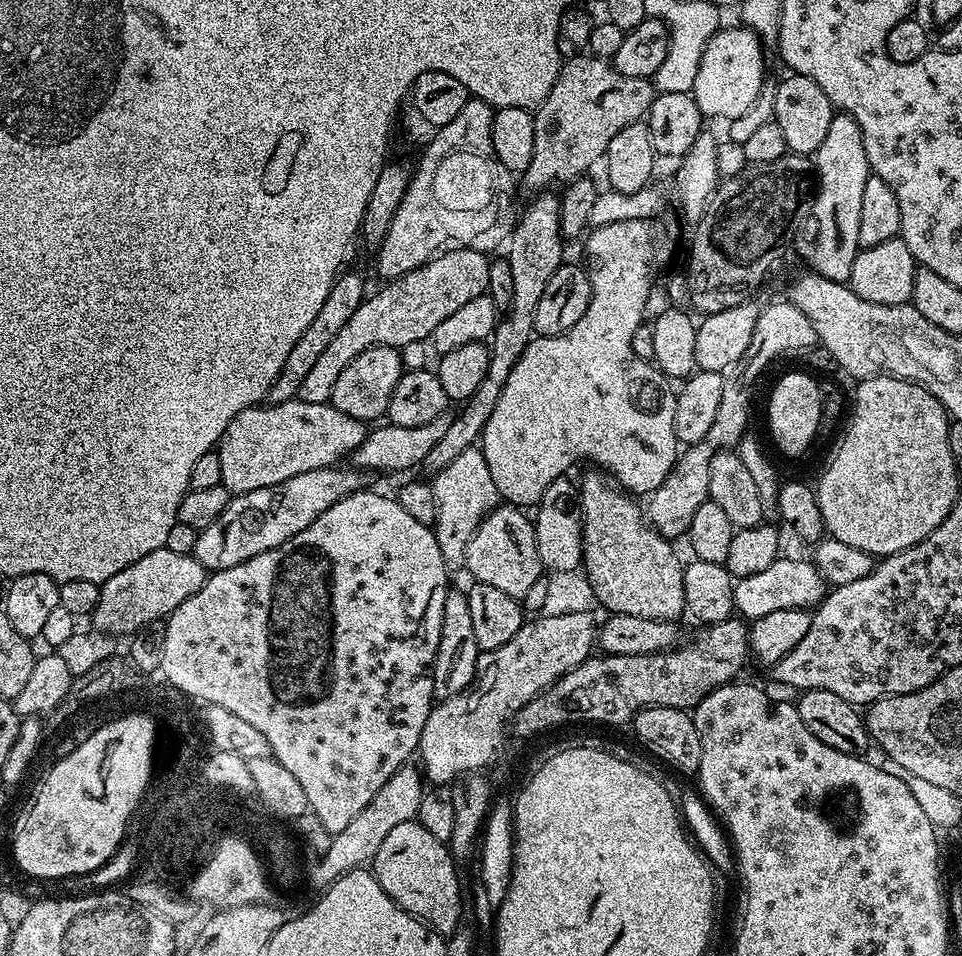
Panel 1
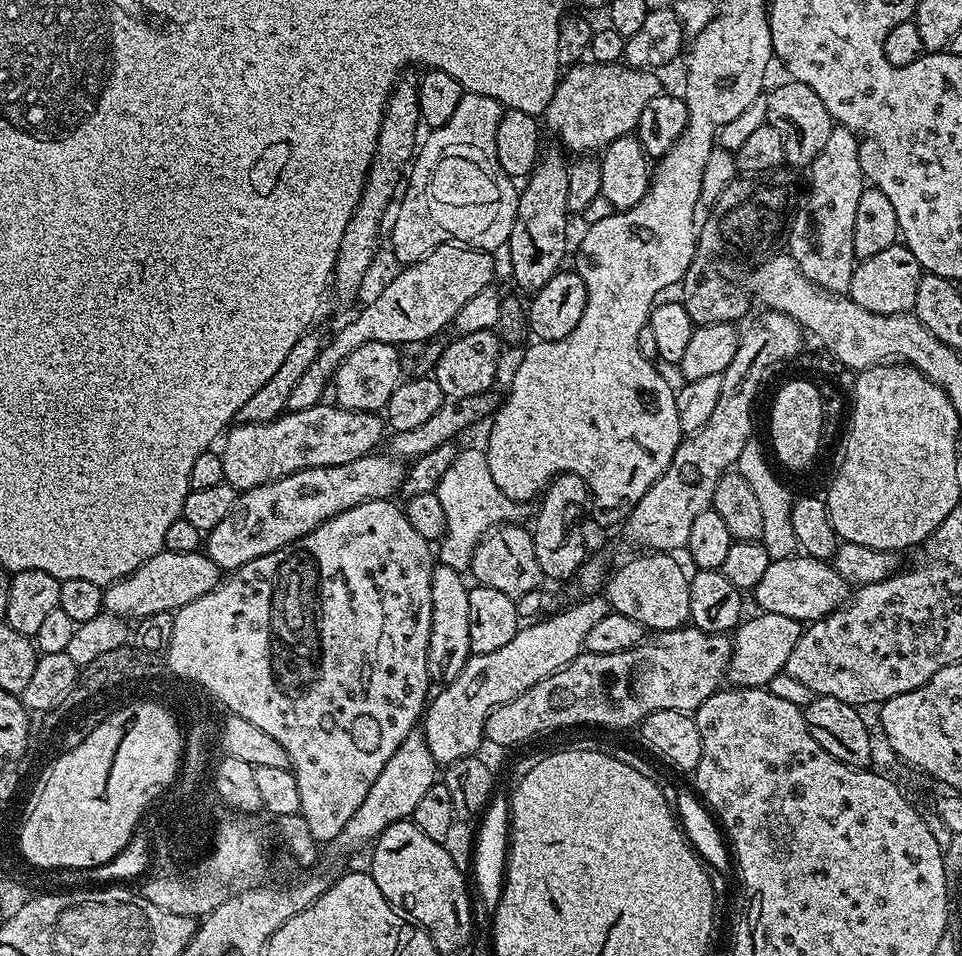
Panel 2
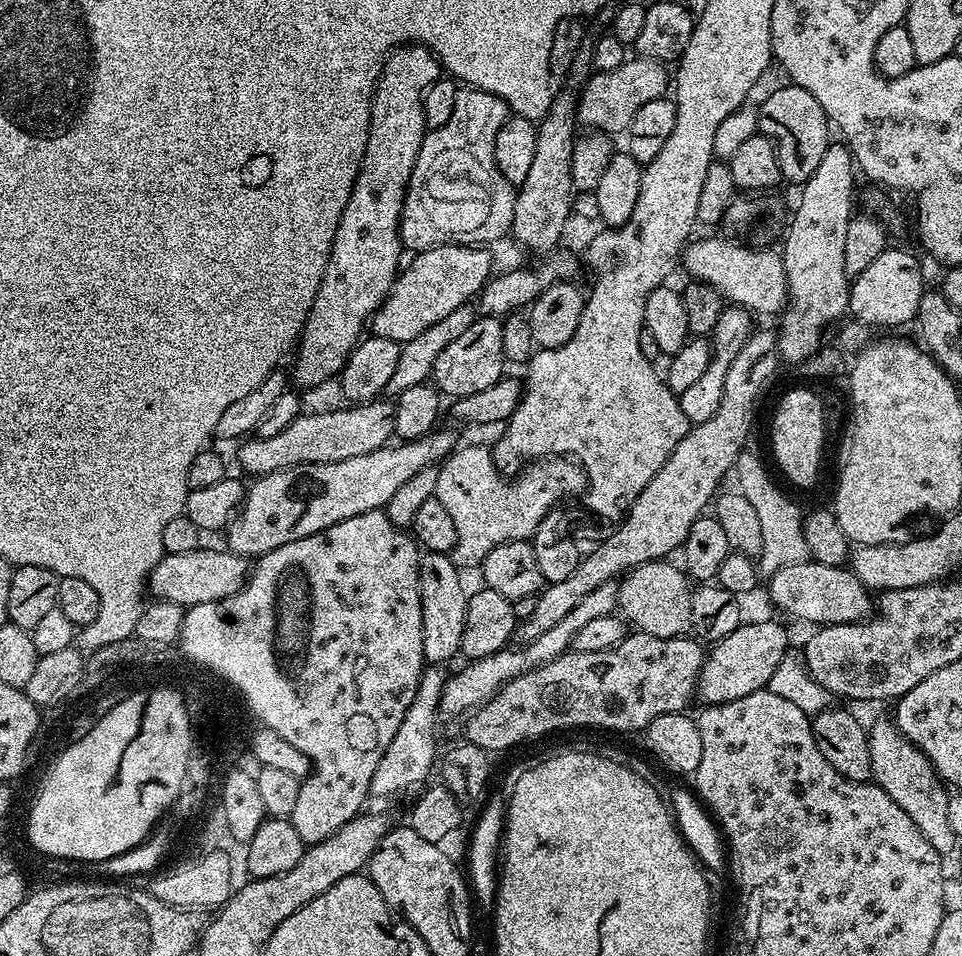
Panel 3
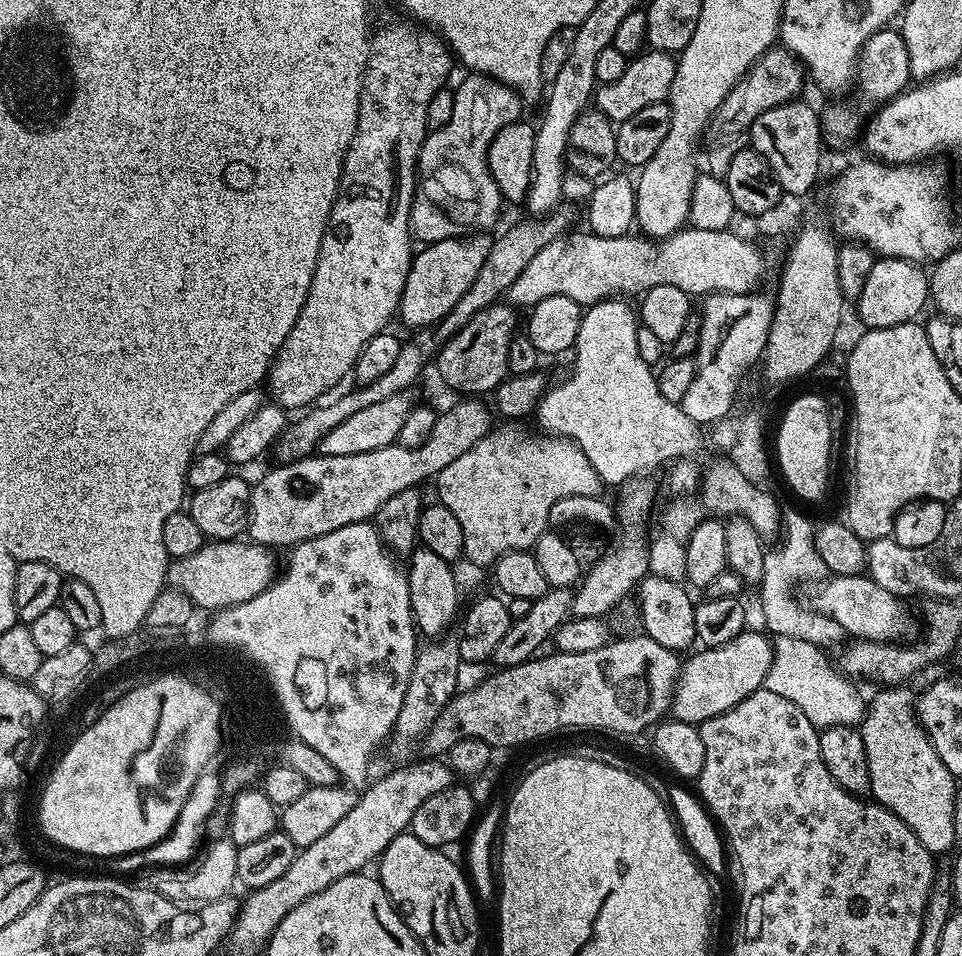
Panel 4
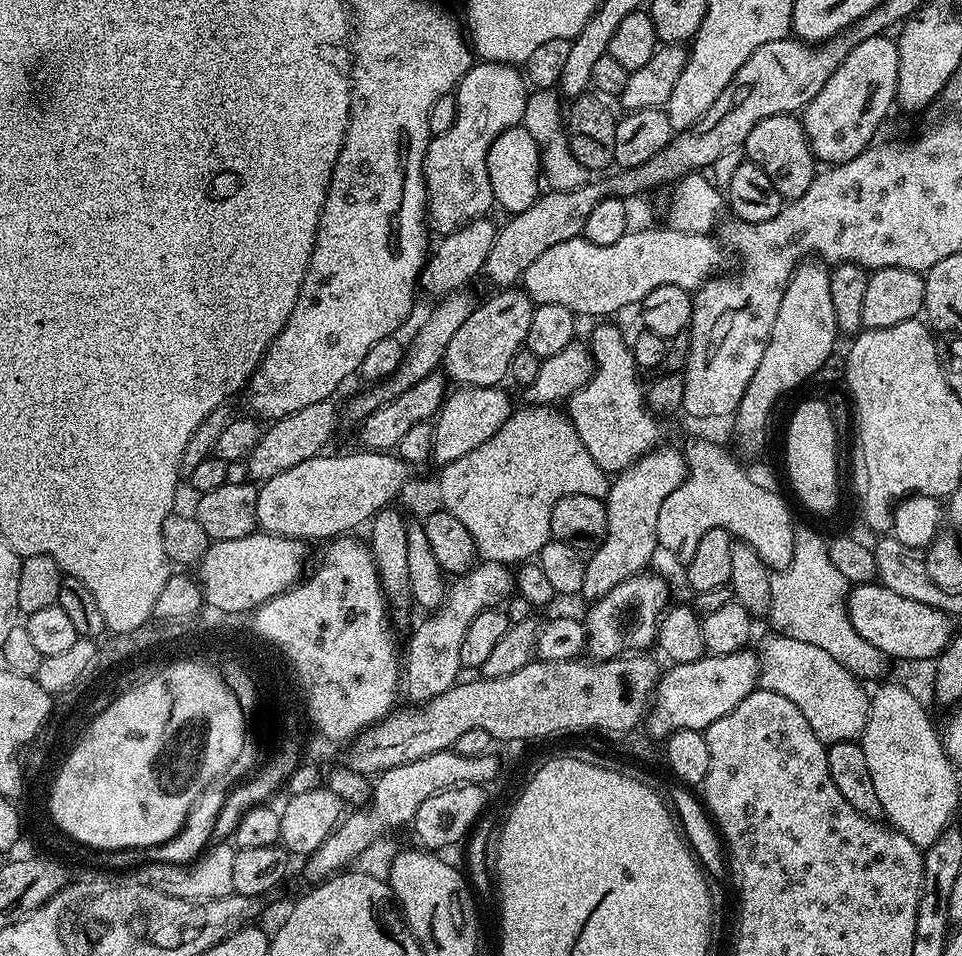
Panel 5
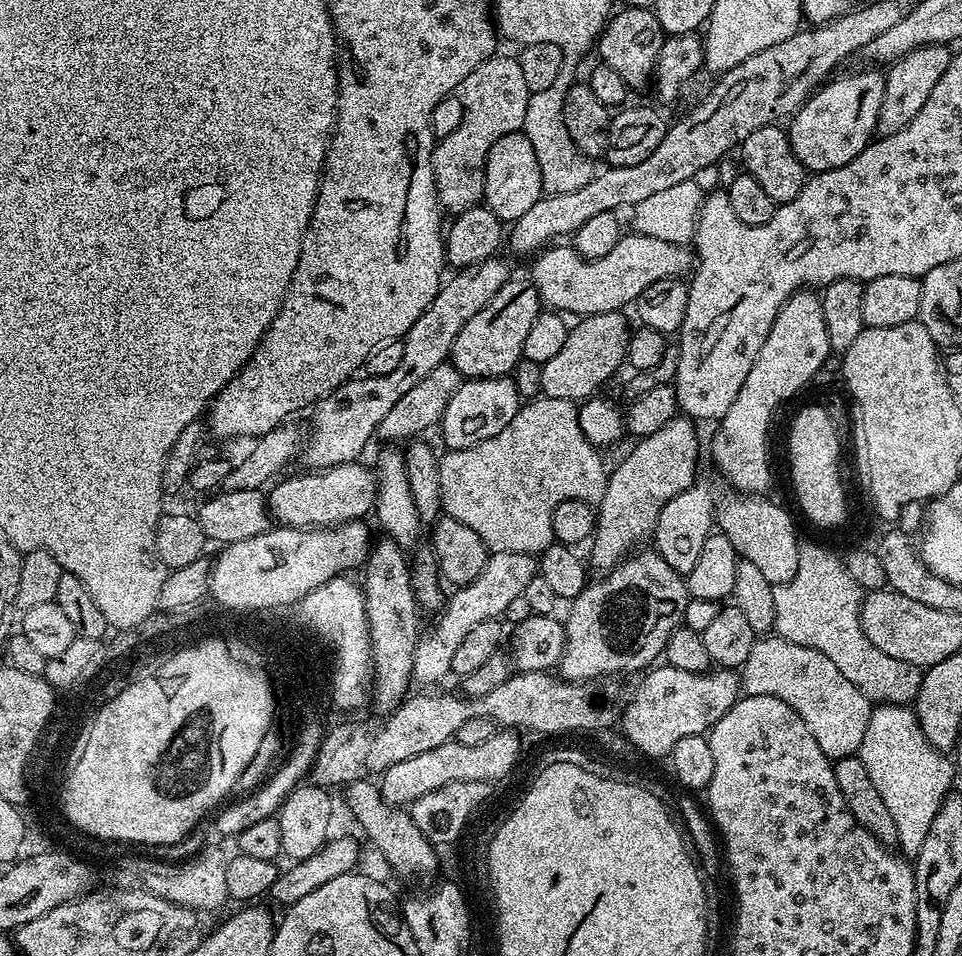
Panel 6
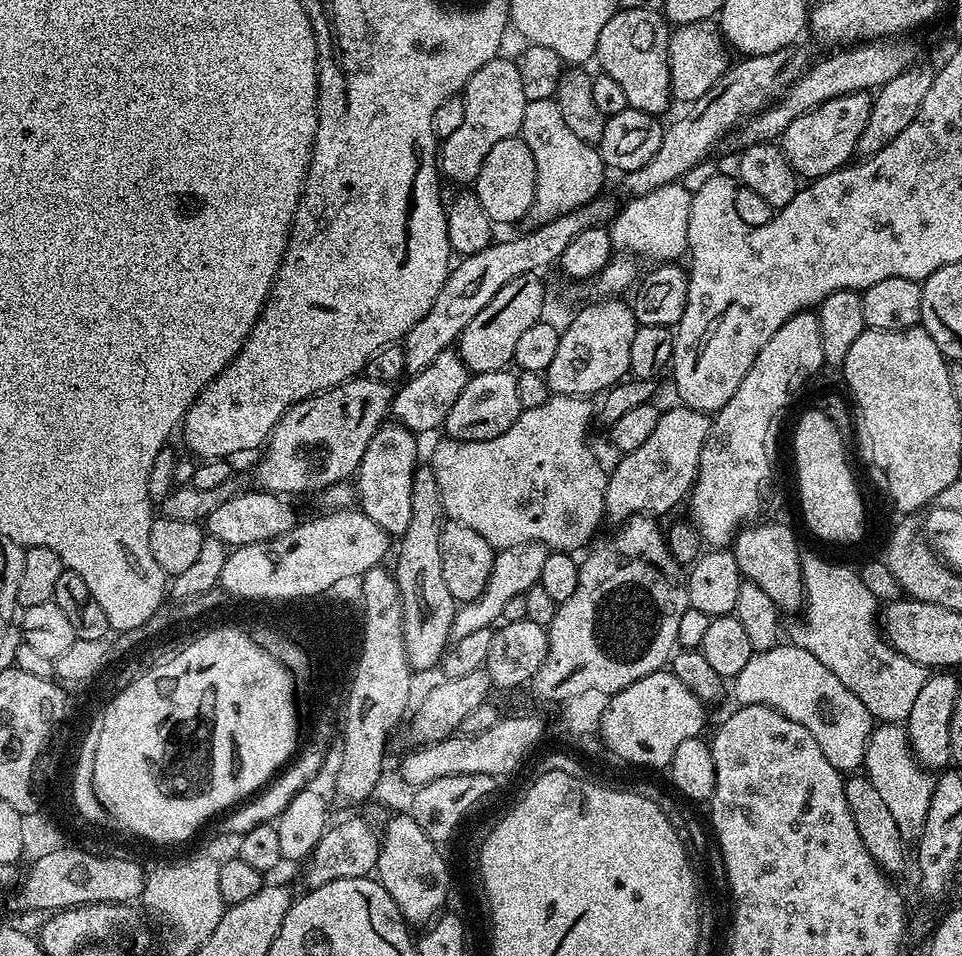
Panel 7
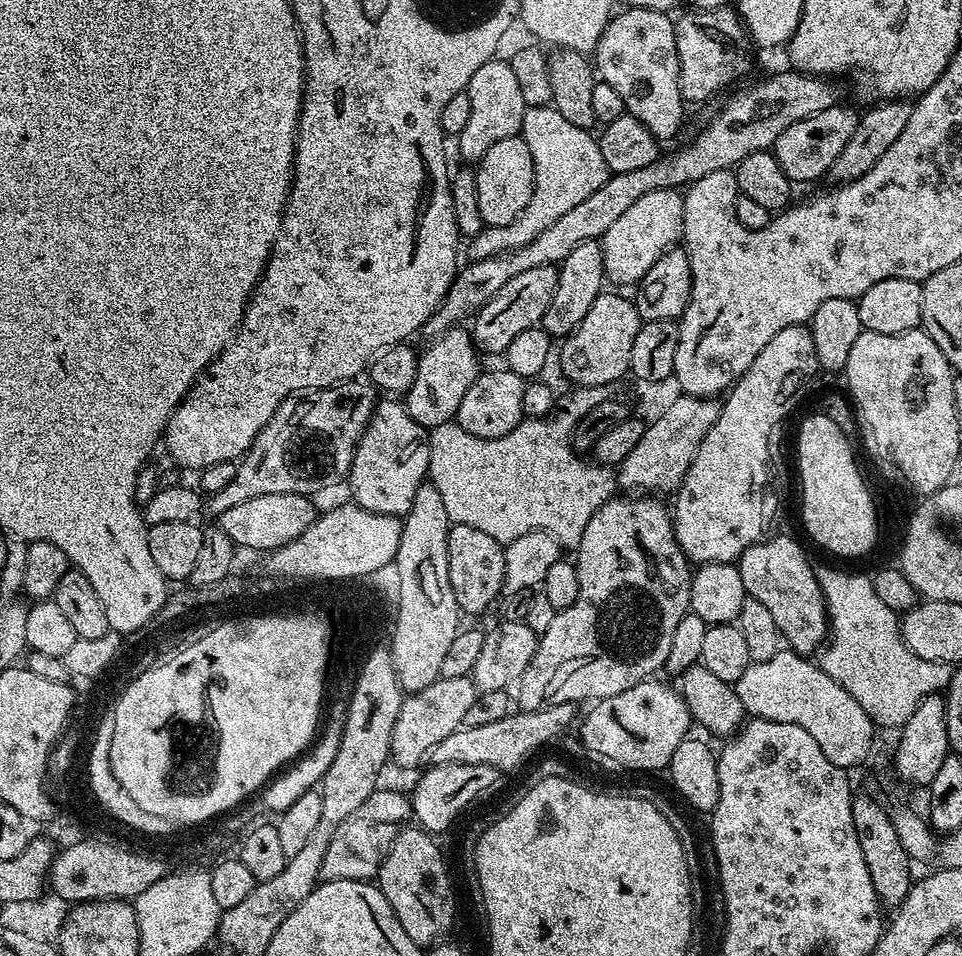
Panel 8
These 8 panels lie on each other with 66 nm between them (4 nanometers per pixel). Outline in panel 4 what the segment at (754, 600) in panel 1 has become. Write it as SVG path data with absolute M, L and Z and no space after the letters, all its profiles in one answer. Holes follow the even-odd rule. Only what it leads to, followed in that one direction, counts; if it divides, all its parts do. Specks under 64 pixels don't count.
M866 574L859 576L833 576L819 581L812 589L811 607L817 613L828 616L838 622L849 637L856 640L873 640L879 644L895 644L908 642L917 635L918 616L907 608L905 601L899 596L890 594L890 590L882 590L878 582L874 582Z

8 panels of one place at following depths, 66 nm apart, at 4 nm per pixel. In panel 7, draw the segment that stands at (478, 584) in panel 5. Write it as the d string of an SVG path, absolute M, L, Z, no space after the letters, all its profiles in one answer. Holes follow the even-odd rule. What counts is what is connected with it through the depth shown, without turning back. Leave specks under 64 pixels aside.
M523 544L499 549L490 574L490 582L484 593L471 604L460 604L457 607L456 617L452 623L452 640L463 638L465 634L470 634L474 630L492 628L501 619L502 610L506 607L506 602L510 602L510 598L523 596L540 582L542 566L546 563L549 551L544 544Z

